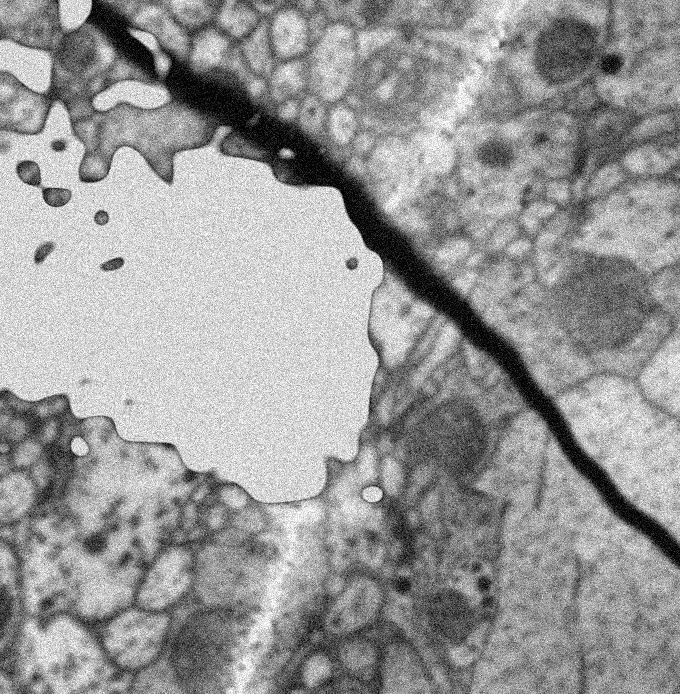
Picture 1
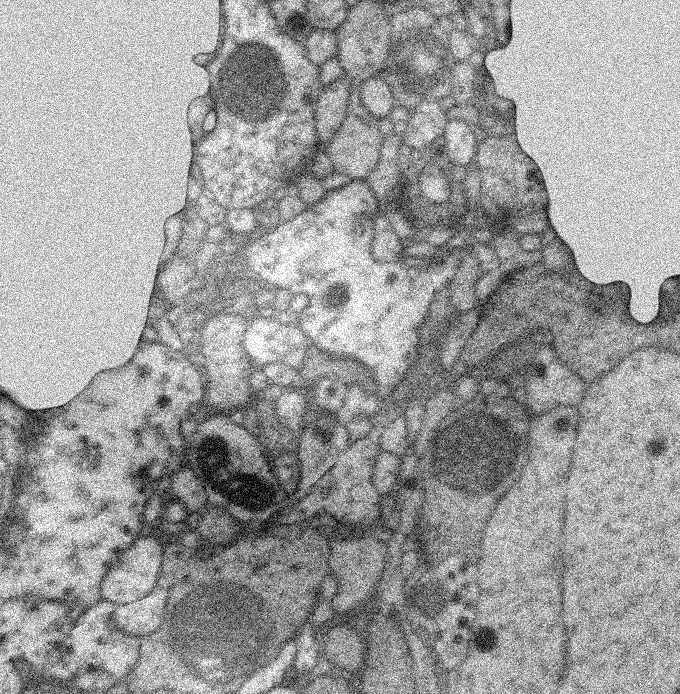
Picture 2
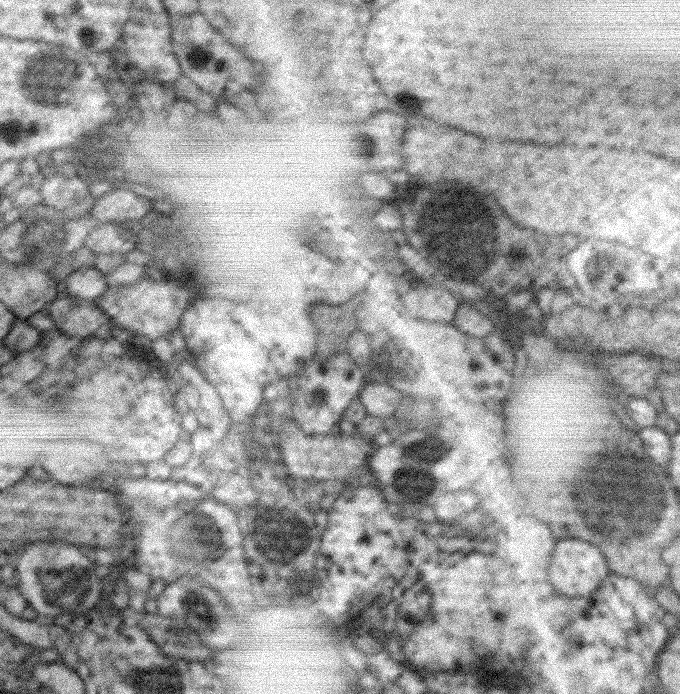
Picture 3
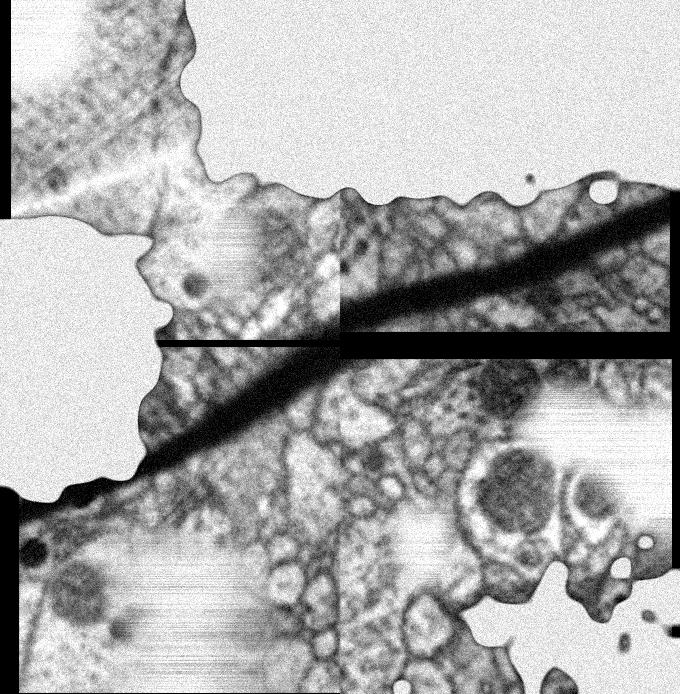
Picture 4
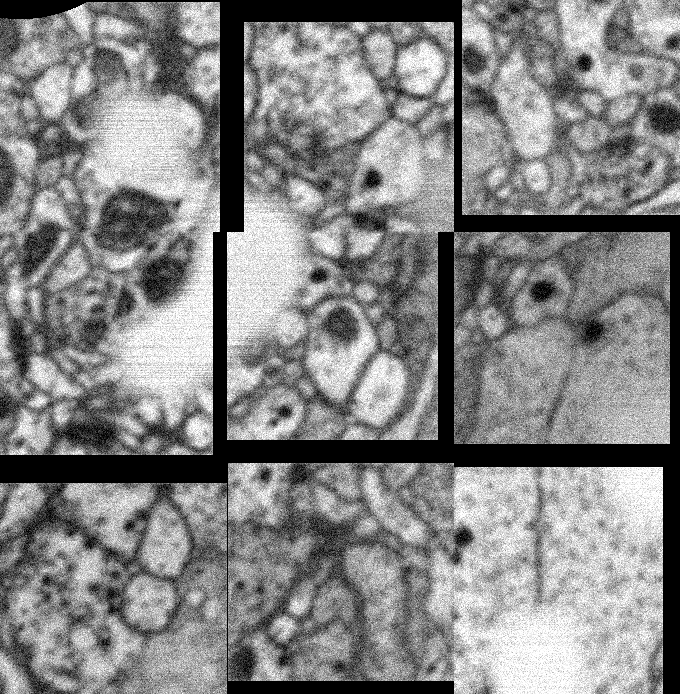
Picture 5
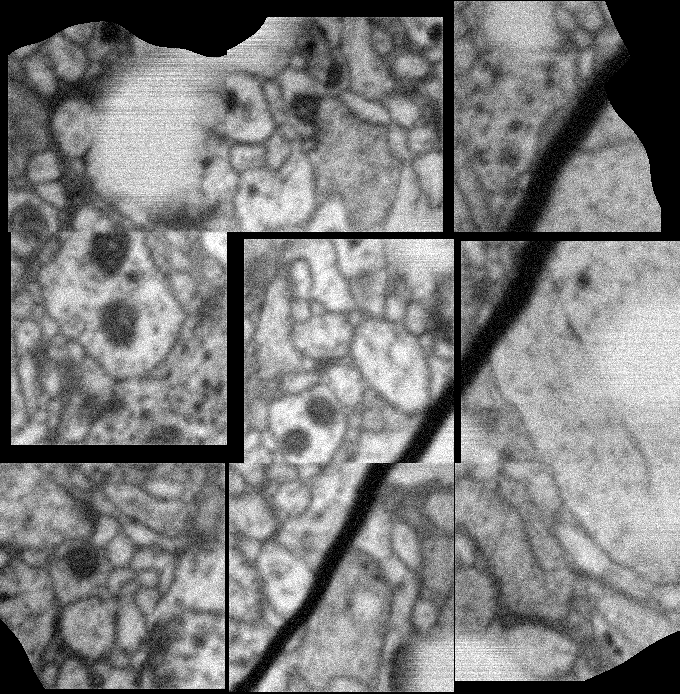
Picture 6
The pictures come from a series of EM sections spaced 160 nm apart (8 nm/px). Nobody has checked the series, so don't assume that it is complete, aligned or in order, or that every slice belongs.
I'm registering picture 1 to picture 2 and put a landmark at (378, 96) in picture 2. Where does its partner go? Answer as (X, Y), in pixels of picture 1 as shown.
(339, 121)

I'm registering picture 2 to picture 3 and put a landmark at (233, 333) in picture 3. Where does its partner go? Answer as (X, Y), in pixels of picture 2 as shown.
(338, 245)

